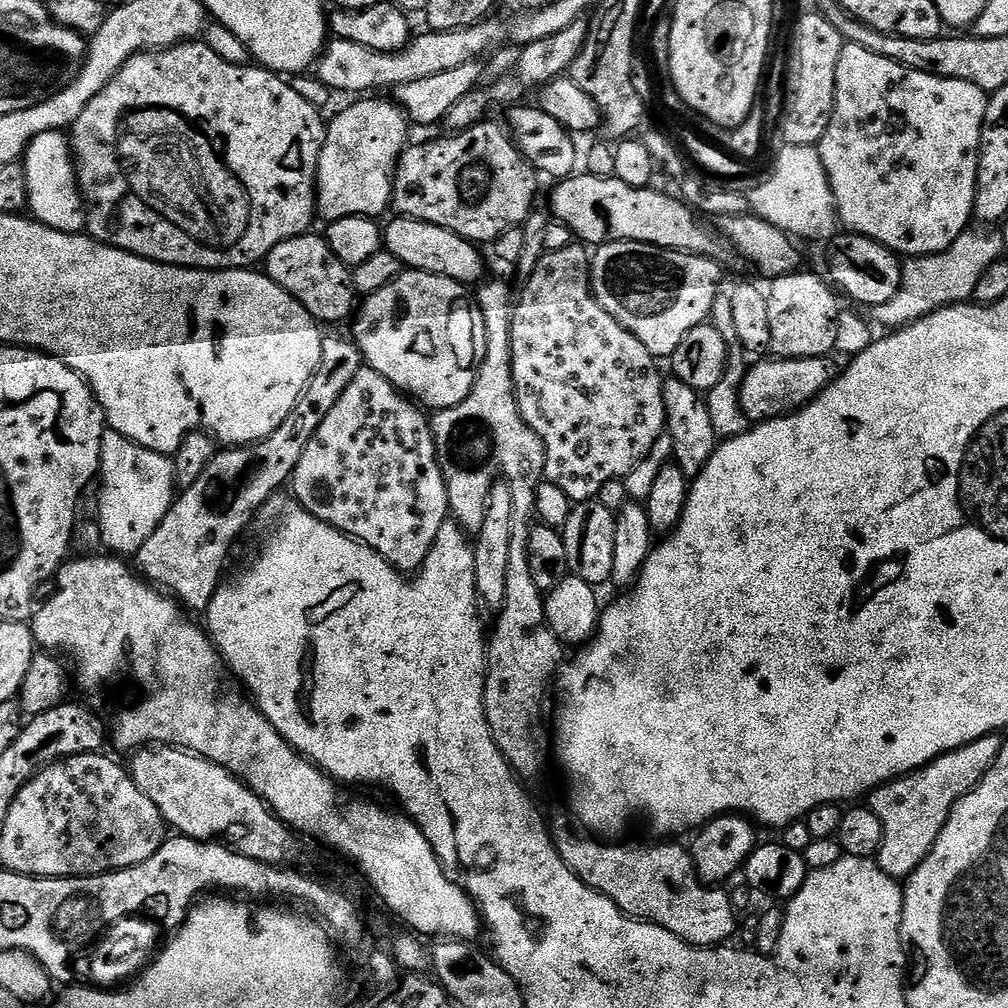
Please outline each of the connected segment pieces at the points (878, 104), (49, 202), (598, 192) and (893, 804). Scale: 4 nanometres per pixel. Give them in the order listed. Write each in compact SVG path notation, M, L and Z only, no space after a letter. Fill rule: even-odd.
M845 43L842 58L838 58L832 121L830 126L826 126L826 134L822 134L818 145L822 166L826 170L832 193L836 199L836 214L839 223L847 231L877 240L879 244L904 258L929 256L950 248L963 232L969 231L971 224L968 223L973 223L974 220L976 179L980 165L980 139L982 138L982 126L986 118L988 102L989 97L983 90L970 82L962 82L954 78L938 78L934 74L922 74L918 70L910 70L890 58L882 58L882 54L874 54L862 46Z
M64 132L38 134L24 149L22 163L26 170L27 211L36 223L59 232L83 233L86 213L84 200L80 197L80 185L76 183L76 166L69 137Z
M573 174L557 184L560 185L552 192L551 215L585 245L599 246L613 240L633 240L659 248L672 248L675 252L708 256L717 262L723 261L723 256L730 252L729 245L713 229L712 233L685 201L684 205L664 192L655 192L655 187L635 188L615 178L587 174Z
M999 735L983 736L978 742L970 742L931 760L917 772L909 772L875 788L870 794L870 807L882 822L882 846L878 853L881 870L903 881L924 861L934 842L938 842L938 834L942 834L956 803L980 785L1004 743Z

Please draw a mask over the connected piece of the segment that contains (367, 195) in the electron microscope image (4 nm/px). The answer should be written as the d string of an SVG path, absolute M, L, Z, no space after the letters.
M376 98L357 99L360 100L357 104L342 109L333 120L327 121L324 145L316 171L316 211L321 221L324 219L324 222L331 222L351 216L380 218L384 211L389 211L392 202L392 178L396 164L409 143L410 121L404 115L403 108L391 99L372 99Z

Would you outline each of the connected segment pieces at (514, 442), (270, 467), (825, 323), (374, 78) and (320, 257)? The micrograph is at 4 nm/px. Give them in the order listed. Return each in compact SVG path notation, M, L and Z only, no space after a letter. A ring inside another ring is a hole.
M490 280L481 283L480 293L477 291L474 296L486 322L486 358L478 378L461 404L439 409L430 420L436 457L448 491L450 516L468 534L476 533L482 526L488 495L501 478L512 489L517 517L531 517L536 506L536 491L544 480L546 462L542 438L521 418L516 405L516 388L512 384L514 292L512 296L502 281Z
M324 336L318 370L294 410L290 410L286 422L264 440L217 451L198 480L177 495L158 530L154 530L135 553L139 575L171 593L189 613L207 613L208 604L222 583L220 575L236 539L264 505L283 489L280 487L291 481L302 450L306 450L310 438L314 438L314 430L318 430L322 418L334 410L334 402L338 402L342 390L354 382L354 374L362 367L362 357L356 341L344 336Z
M801 270L771 281L767 294L770 302L770 352L773 357L782 360L818 358L832 356L837 351L835 339L842 309L841 297L834 291L833 285L821 276Z
M485 18L479 24L469 28L459 28L449 32L425 31L425 36L413 39L411 42L399 48L397 52L375 52L366 46L358 46L349 40L333 39L320 54L320 59L315 65L315 75L331 90L336 92L360 92L356 94L372 94L375 88L388 88L418 82L426 78L434 78L443 72L454 70L458 66L466 66L473 62L479 61L479 56L484 56L487 52L492 52L495 48L500 48L504 44L504 24L500 20Z
M312 235L295 236L274 246L266 261L266 274L278 286L282 286L282 290L289 292L316 321L325 325L336 324L353 315L352 299L357 299L358 293L352 286L348 265L336 257L334 250L330 250L323 235Z

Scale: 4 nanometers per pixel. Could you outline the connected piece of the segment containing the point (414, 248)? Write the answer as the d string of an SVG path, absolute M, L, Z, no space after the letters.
M397 215L395 219L388 225L383 225L382 244L386 251L398 258L398 262L405 269L432 272L436 276L445 276L465 286L472 286L472 283L475 285L485 279L484 256L480 253L483 251L473 241L463 240L458 234L425 220L415 220L402 215Z

